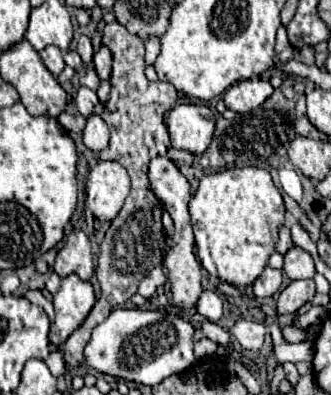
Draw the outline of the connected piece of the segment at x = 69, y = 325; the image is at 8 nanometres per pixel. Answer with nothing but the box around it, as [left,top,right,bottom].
[49,274,95,346]

